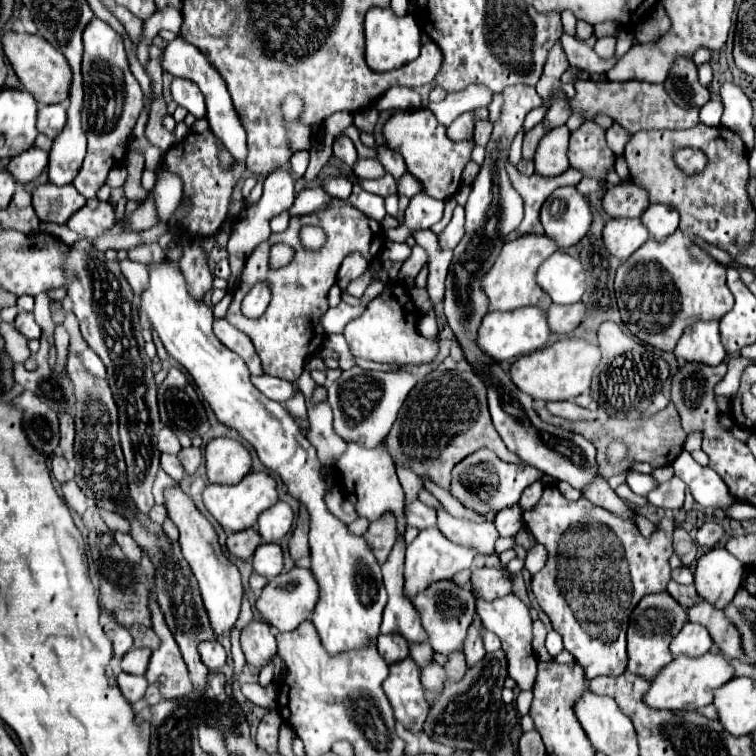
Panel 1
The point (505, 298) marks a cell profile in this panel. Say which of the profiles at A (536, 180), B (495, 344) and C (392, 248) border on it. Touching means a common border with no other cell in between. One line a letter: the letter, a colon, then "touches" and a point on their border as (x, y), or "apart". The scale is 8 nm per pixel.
A: touches (525, 234)
B: touches (518, 307)
C: apart

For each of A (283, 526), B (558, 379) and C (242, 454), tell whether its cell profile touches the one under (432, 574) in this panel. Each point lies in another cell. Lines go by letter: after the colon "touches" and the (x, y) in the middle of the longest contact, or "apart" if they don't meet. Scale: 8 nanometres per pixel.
A: apart
B: apart
C: apart

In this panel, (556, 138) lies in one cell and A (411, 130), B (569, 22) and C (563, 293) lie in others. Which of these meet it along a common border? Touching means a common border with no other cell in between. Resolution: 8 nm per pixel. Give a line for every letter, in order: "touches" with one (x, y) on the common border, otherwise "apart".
A: apart
B: apart
C: apart

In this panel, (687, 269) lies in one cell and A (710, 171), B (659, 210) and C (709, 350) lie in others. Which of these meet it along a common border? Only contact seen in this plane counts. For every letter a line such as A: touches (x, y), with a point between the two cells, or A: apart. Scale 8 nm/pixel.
A: touches (683, 232)
B: touches (665, 238)
C: touches (692, 325)

